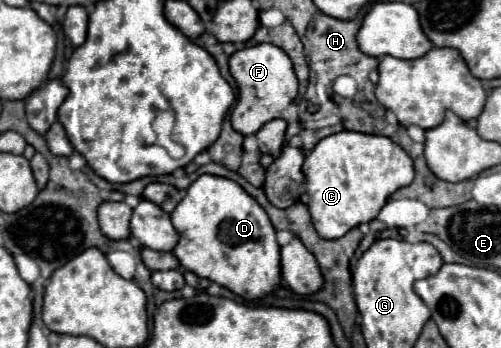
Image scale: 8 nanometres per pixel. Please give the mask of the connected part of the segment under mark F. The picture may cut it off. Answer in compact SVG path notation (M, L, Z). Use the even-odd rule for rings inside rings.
M264 42L236 50L230 56L230 74L238 84L238 104L232 110L232 126L244 136L258 132L274 118L282 118L282 110L292 104L298 94L298 78L294 74L292 60L274 44Z

